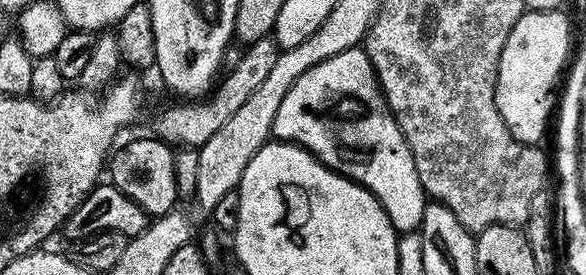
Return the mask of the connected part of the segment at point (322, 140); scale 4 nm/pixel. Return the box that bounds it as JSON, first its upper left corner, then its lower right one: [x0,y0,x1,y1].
[272,48,426,232]

